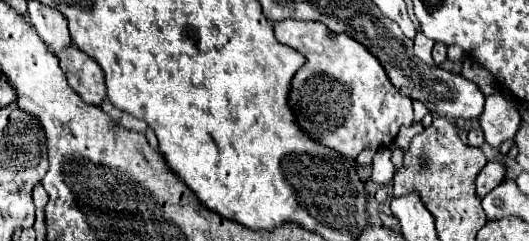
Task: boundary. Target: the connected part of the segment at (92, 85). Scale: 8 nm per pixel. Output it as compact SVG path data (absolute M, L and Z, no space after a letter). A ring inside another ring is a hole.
M72 45L66 51L58 51L56 57L68 79L68 85L82 97L82 101L90 105L100 105L102 99L106 99L104 71L94 59L90 59L90 55Z

